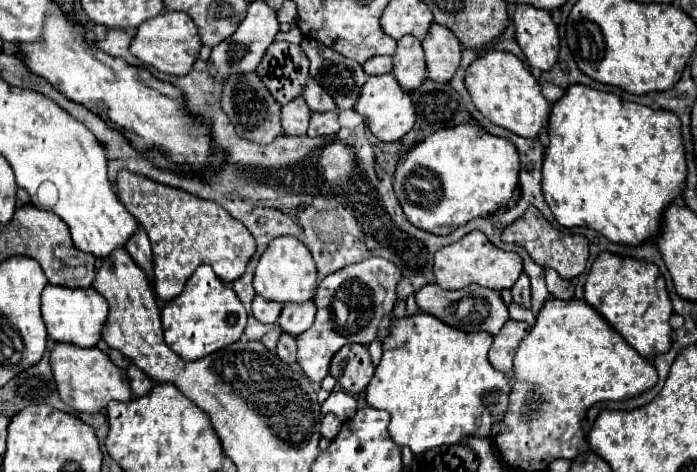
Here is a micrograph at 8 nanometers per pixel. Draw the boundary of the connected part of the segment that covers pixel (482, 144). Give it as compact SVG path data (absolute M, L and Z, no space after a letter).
M469 123L455 125L449 129L437 129L417 147L413 147L399 165L401 169L395 171L395 181L401 181L403 213L415 227L433 235L449 235L467 221L487 213L495 213L499 207L507 205L513 195L513 189L517 187L519 177L519 155L513 143Z

